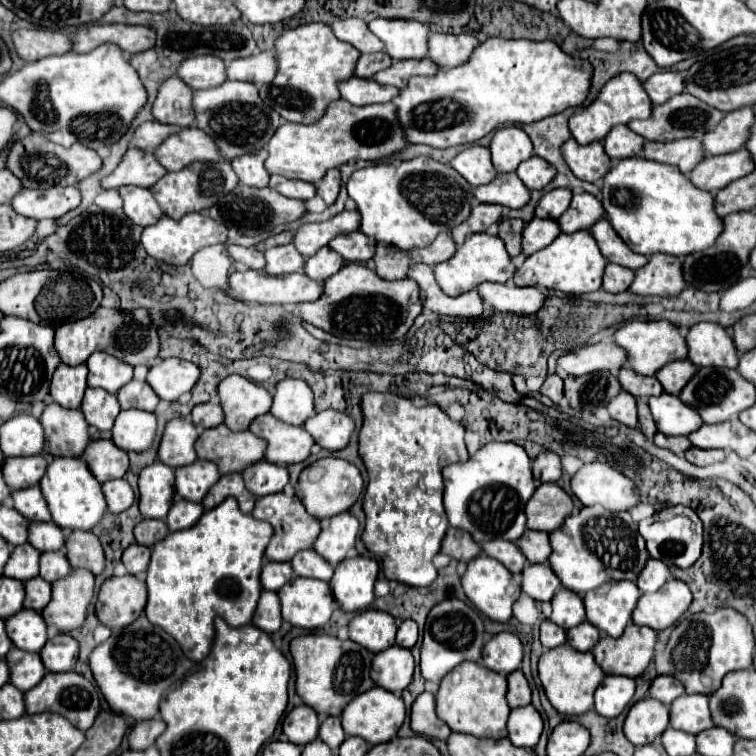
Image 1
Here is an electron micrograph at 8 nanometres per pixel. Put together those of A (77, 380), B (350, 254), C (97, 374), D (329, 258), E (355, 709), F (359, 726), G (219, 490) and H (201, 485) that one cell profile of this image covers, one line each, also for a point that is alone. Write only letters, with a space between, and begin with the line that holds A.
A
B
C
D
E F
G
H

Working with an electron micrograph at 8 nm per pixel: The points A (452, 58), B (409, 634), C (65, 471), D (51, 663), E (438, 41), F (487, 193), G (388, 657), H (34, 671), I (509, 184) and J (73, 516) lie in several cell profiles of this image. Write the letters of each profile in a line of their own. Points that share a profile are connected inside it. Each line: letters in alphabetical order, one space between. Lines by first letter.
A E
B
C J
D
F I
G
H

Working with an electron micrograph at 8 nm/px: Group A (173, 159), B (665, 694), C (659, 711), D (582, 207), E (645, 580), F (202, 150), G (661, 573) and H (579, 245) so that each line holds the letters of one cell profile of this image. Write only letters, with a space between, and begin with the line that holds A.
A F
B
C
D
E G
H

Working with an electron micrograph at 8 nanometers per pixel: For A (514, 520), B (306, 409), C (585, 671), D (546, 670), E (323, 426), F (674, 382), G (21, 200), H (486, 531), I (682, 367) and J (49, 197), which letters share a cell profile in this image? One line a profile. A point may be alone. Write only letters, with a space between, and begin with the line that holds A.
A H
B
C D
E
F I
G J

